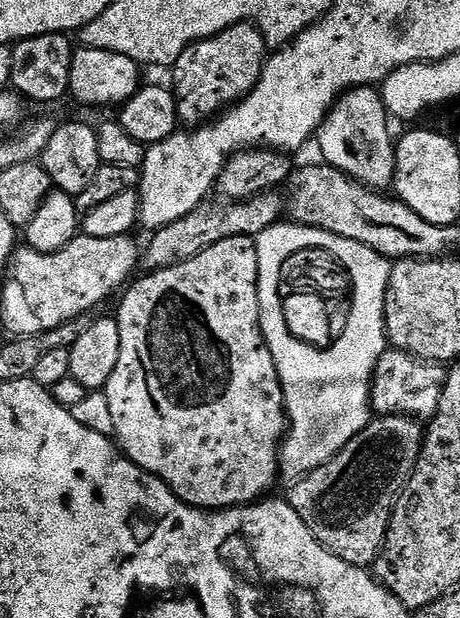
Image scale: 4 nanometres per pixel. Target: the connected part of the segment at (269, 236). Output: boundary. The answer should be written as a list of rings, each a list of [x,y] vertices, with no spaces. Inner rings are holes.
[[[275,224],[272,228],[268,228],[264,232],[260,232],[257,236],[258,244],[258,295],[260,296],[260,328],[264,332],[264,340],[268,344],[268,348],[272,352],[272,360],[276,360],[276,372],[280,376],[280,384],[282,385],[282,391],[284,392],[284,400],[286,401],[286,416],[288,419],[288,429],[280,443],[280,474],[283,479],[290,478],[289,480],[297,480],[302,477],[303,474],[311,474],[316,468],[320,468],[324,464],[328,464],[328,460],[332,460],[336,455],[346,447],[359,432],[366,427],[372,420],[372,407],[370,405],[370,381],[374,379],[374,369],[378,367],[378,361],[383,352],[388,348],[388,339],[386,337],[386,289],[388,288],[388,280],[390,279],[390,271],[392,269],[392,262],[389,258],[382,257],[381,254],[377,254],[372,248],[368,248],[364,244],[360,244],[356,240],[348,240],[344,236],[336,236],[332,232],[324,232],[320,228],[312,228],[311,226],[299,226],[297,224]],[[296,254],[302,254],[300,262],[302,262],[302,268],[304,272],[310,272],[310,270],[332,270],[332,274],[346,274],[348,278],[354,278],[354,290],[356,290],[356,308],[354,309],[354,319],[350,322],[350,330],[346,333],[346,338],[336,340],[335,342],[327,345],[325,348],[319,348],[317,346],[308,347],[307,345],[301,345],[299,342],[294,343],[290,339],[290,334],[286,334],[286,322],[282,322],[282,313],[278,311],[278,300],[272,300],[268,302],[268,282],[270,282],[270,272],[278,266],[278,272],[280,268],[284,270],[290,270],[290,266],[296,266],[300,262],[294,262],[296,260]]]

